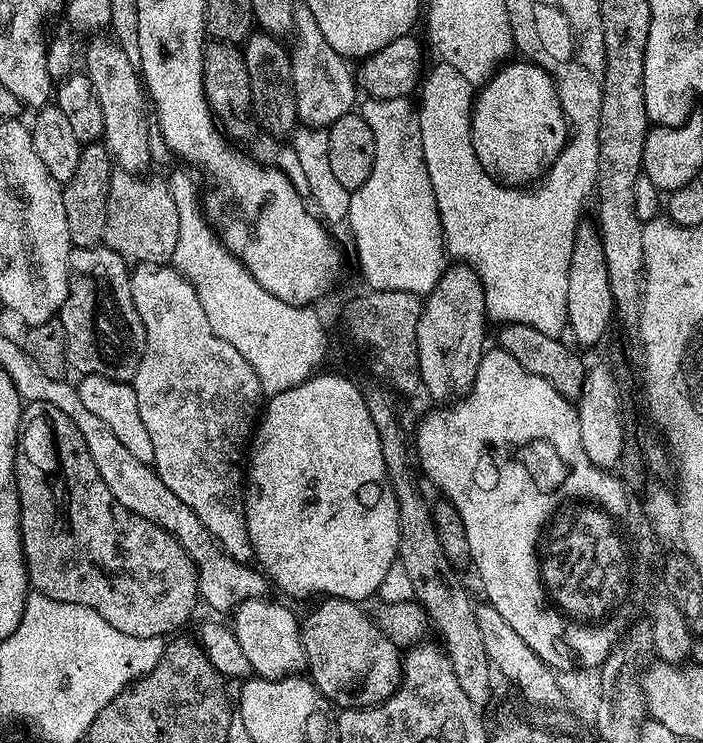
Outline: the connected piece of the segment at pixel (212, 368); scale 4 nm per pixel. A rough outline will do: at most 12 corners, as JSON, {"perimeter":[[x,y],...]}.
{"perimeter":[[171,266],[130,279],[130,383],[154,471],[230,558],[254,553],[258,374]]}

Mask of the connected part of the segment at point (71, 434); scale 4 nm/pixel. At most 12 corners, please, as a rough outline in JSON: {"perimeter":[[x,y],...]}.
{"perimeter":[[58,406],[16,441],[28,583],[167,637],[200,594],[172,536],[136,536]]}

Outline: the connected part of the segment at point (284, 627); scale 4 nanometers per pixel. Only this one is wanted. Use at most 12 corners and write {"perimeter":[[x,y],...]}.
{"perimeter":[[268,599],[242,602],[231,623],[262,680],[305,667],[298,616]]}

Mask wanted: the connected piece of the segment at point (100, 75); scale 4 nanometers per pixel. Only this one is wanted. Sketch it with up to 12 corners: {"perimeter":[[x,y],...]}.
{"perimeter":[[112,38],[83,71],[102,106],[102,144],[121,172],[152,164],[138,69]]}

